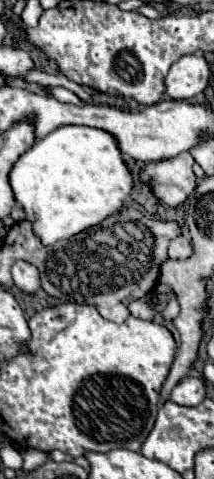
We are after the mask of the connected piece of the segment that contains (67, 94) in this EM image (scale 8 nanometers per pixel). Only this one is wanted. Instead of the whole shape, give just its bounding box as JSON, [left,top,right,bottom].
[50,87,82,103]

